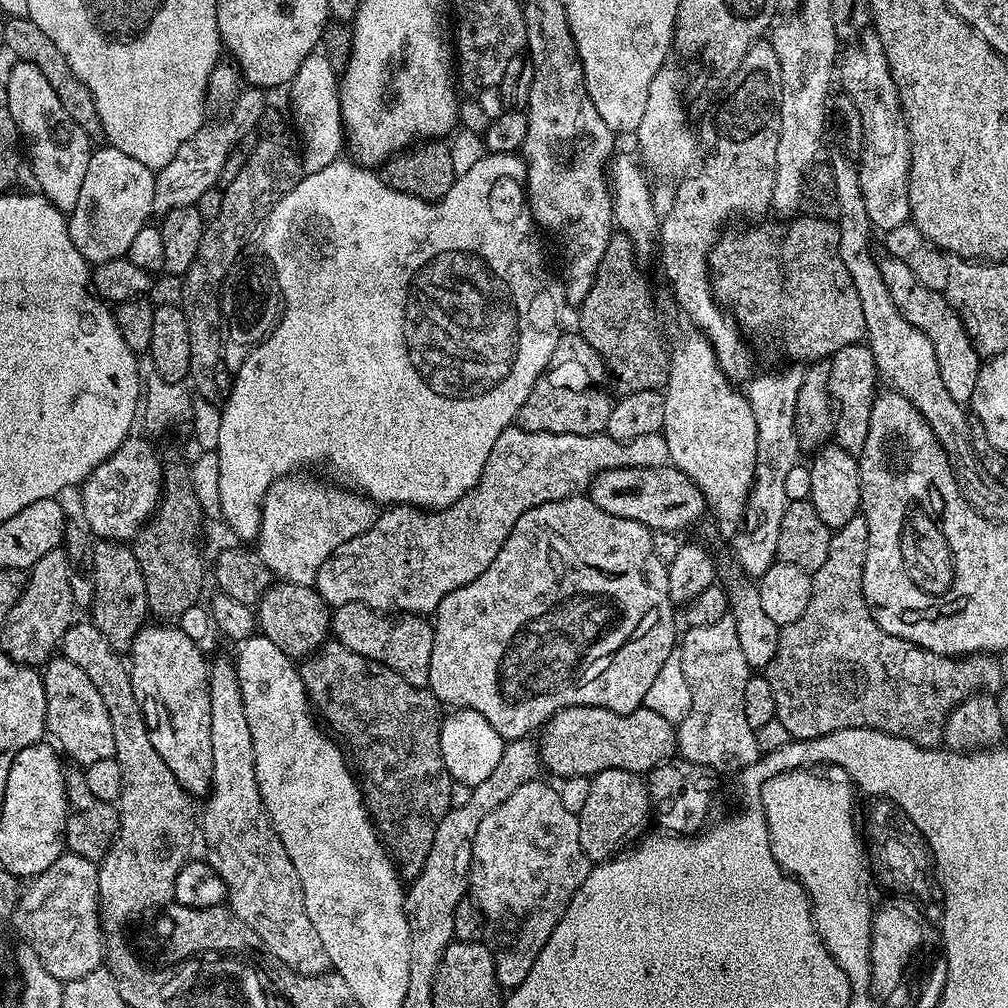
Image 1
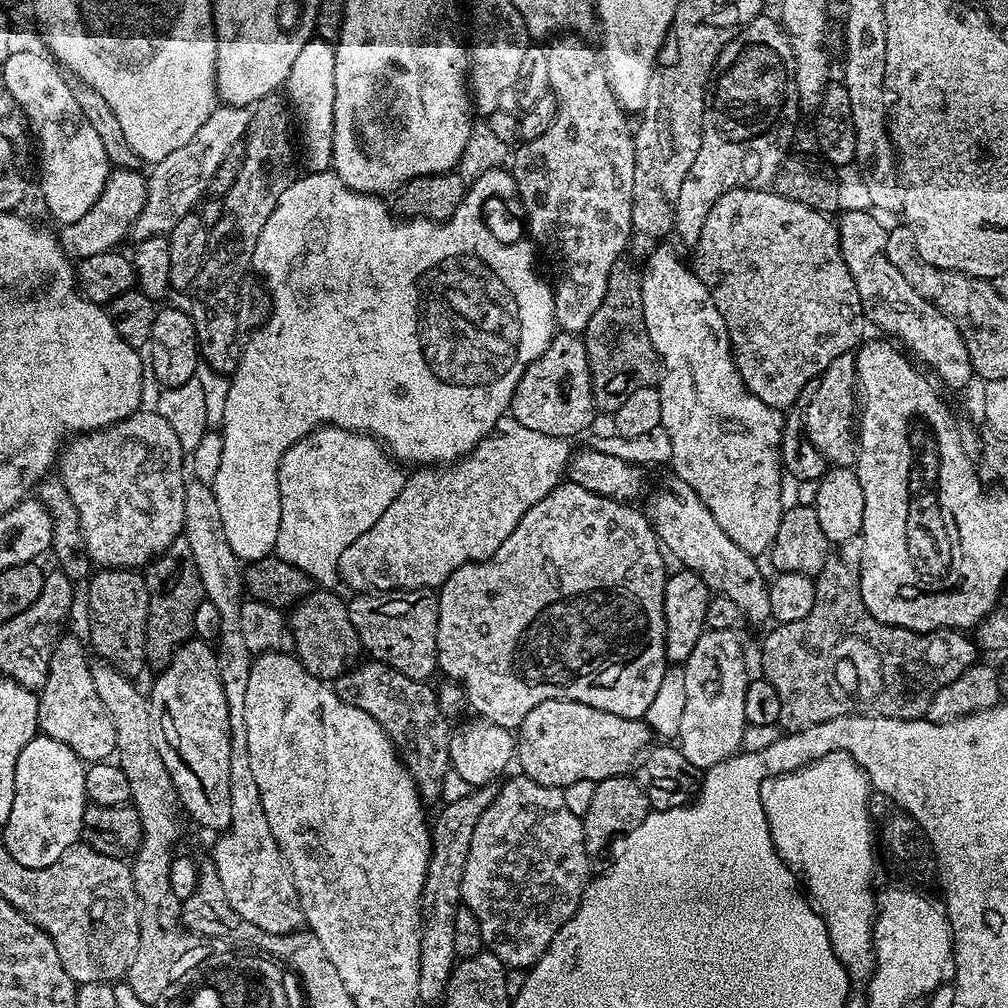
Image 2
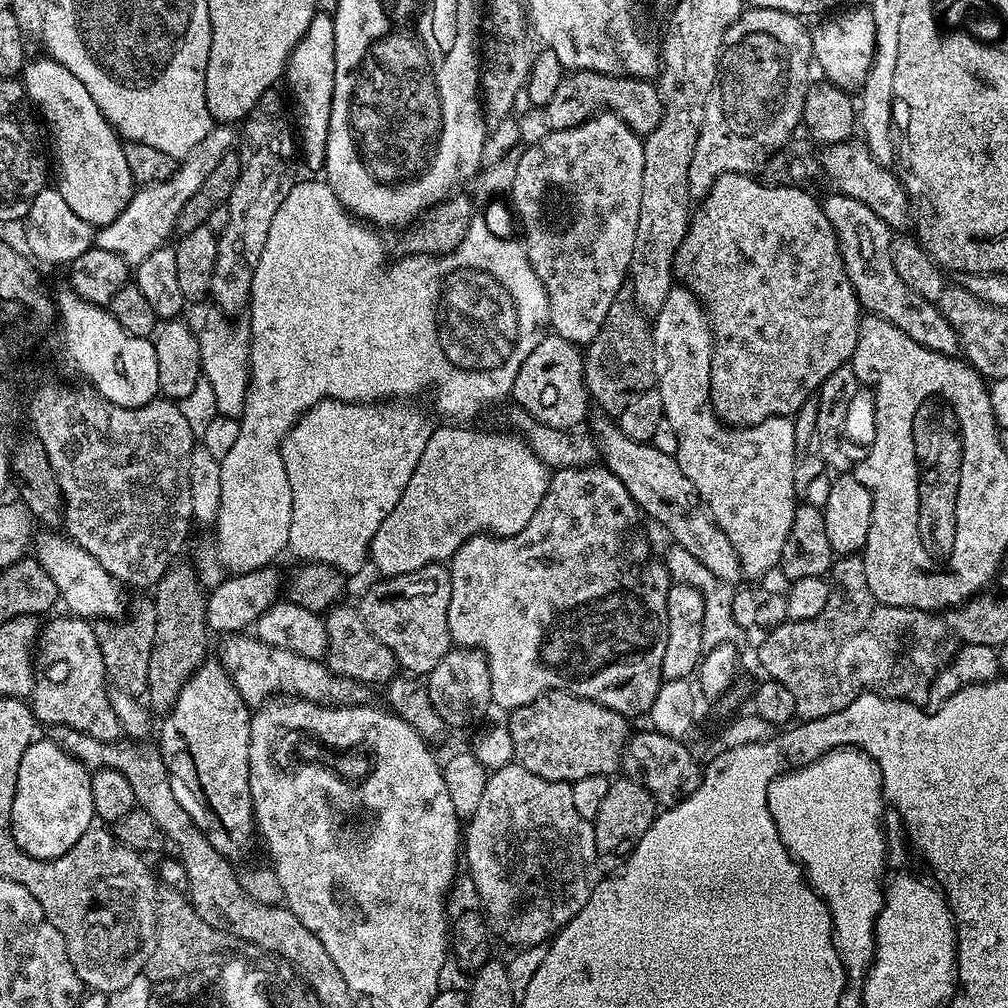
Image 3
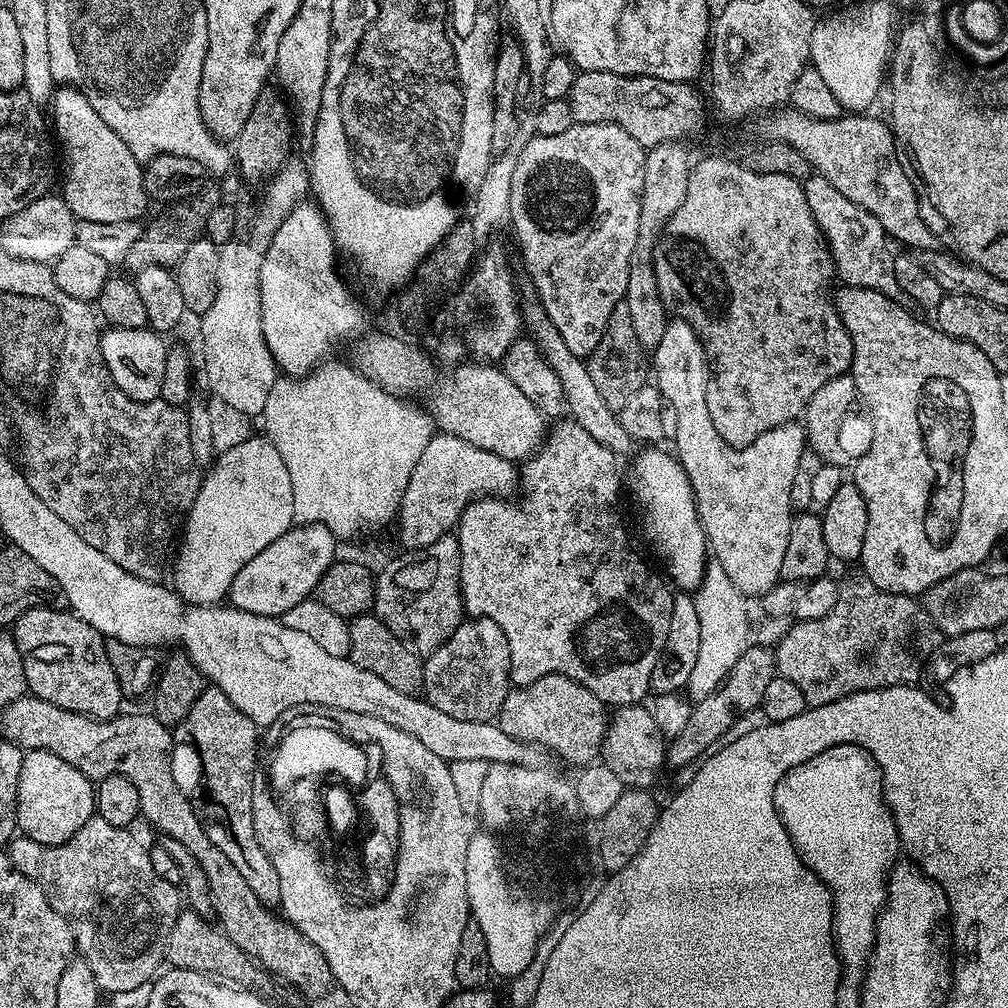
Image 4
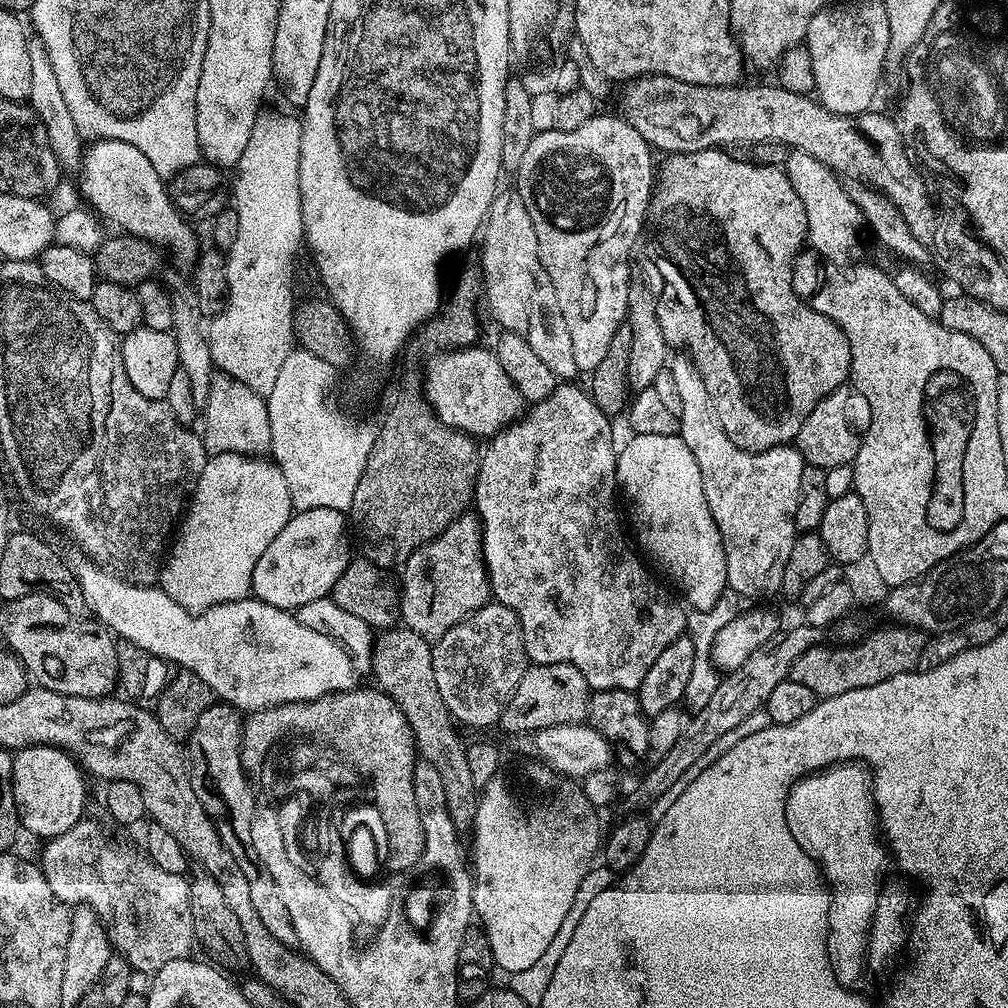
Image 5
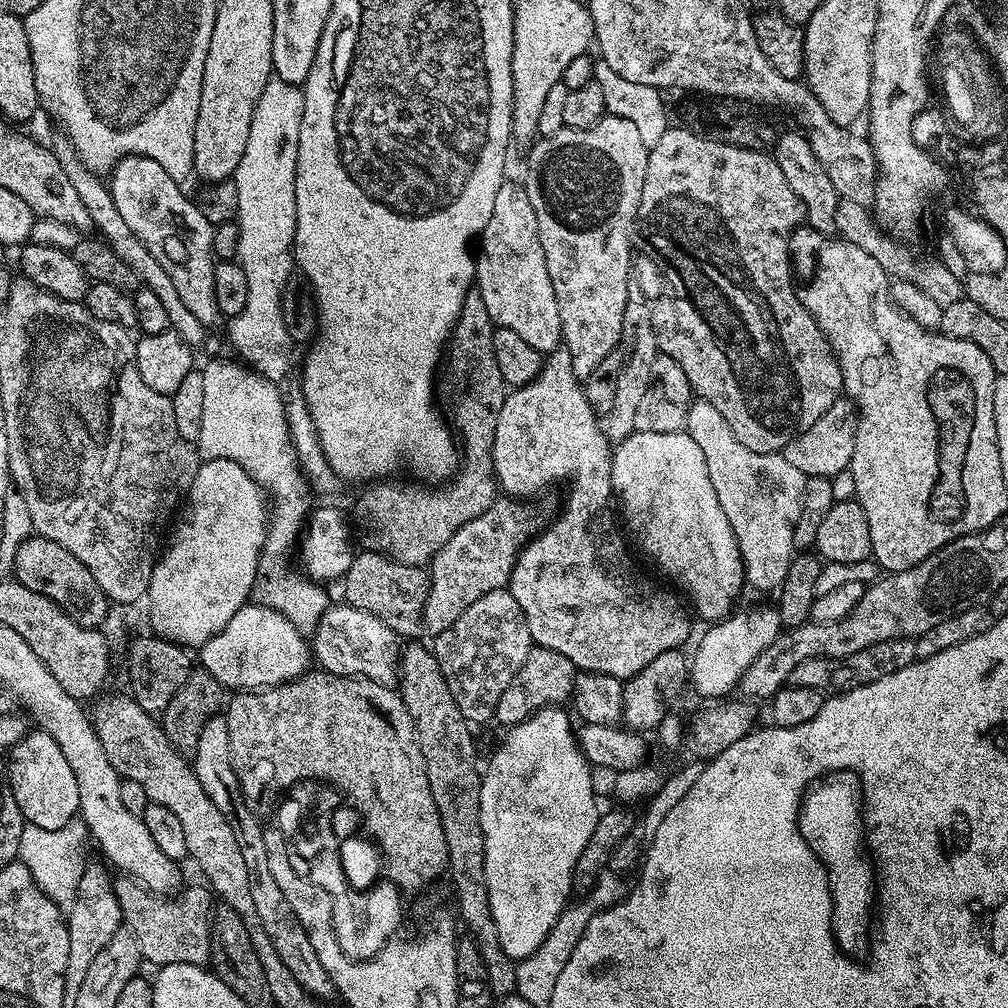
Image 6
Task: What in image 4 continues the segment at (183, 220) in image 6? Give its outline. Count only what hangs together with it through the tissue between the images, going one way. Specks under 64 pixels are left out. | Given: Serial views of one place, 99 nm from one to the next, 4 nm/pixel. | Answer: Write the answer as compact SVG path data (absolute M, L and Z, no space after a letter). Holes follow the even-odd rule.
M71 86L57 87L52 93L50 101L50 120L54 125L54 136L64 147L64 160L68 163L68 169L63 169L62 180L64 176L64 192L62 199L66 206L72 211L77 221L89 220L90 222L118 222L119 220L140 220L143 217L144 207L150 204L148 191L144 189L144 169L141 161L137 160L131 148L98 118L98 110L90 106L90 102L80 93L79 88Z

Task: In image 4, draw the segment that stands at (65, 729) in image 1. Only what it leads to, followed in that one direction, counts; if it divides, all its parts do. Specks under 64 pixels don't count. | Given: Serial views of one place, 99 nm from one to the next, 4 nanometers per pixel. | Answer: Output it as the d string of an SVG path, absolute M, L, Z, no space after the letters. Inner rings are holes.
M37 606L26 610L16 619L16 623L11 625L10 634L16 639L18 654L22 654L28 692L31 695L46 702L54 702L54 706L62 706L62 710L92 716L95 720L111 720L121 711L122 693L114 674L114 666L110 666L110 658L106 654L105 637L81 616L71 610Z

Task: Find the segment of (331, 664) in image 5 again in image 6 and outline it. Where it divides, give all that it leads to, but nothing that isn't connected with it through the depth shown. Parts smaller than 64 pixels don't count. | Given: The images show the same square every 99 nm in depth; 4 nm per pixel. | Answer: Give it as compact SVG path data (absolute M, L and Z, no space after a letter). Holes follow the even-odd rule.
M249 602L242 605L238 614L230 618L230 622L226 622L220 633L199 645L198 664L203 671L218 678L218 682L225 690L255 692L261 688L273 688L275 684L287 684L288 681L296 680L309 671L310 644L307 639L304 641L304 636L305 633L294 627L280 612L269 608L263 602Z

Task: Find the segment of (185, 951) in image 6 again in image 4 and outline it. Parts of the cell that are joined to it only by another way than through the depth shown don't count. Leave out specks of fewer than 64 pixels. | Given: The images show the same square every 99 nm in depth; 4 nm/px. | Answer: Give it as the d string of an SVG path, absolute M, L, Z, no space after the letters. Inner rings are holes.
M93 814L82 826L82 830L78 830L78 834L74 834L74 838L70 838L61 844L39 844L26 835L17 834L12 837L6 848L8 857L11 858L15 868L19 872L25 872L26 875L32 877L36 885L46 894L49 906L54 910L58 910L58 914L62 914L66 918L66 922L72 931L72 937L76 939L76 952L86 962L86 966L90 966L90 974L94 974L100 991L104 994L121 992L122 990L134 990L134 986L142 986L142 982L152 980L157 975L158 969L156 967L159 966L160 960L162 964L162 956L161 953L160 956L156 953L156 920L161 920L164 926L171 926L182 911L181 889L175 884L166 882L166 878L158 878L158 874L154 874L154 866L150 866L148 848L145 845L140 845L131 836L132 834L129 829L110 826L110 822L106 822L101 816Z

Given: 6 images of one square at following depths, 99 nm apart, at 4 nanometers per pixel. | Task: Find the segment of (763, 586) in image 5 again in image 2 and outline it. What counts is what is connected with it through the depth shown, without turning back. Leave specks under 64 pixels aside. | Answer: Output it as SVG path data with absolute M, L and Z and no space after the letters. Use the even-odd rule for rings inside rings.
M656 246L651 249L650 255L647 257L647 259L649 258L648 265L642 268L640 281L642 282L642 310L646 318L646 334L650 334L650 342L654 346L657 356L660 357L662 369L658 381L660 397L662 398L660 427L666 430L666 434L670 434L670 446L672 447L670 468L674 475L682 478L682 482L686 482L686 486L690 486L694 490L694 494L698 494L698 498L702 498L702 502L710 510L710 514L714 514L718 526L722 526L722 530L726 530L726 534L730 534L730 538L734 538L734 542L738 542L738 546L742 546L742 550L746 550L752 556L759 557L760 552L767 553L771 549L774 538L778 534L778 522L782 522L782 514L786 507L786 501L780 497L780 476L782 477L780 431L784 428L784 420L780 416L783 415L781 409L771 408L769 404L762 402L755 394L748 391L748 387L744 385L738 374L736 361L732 358L732 344L728 340L726 322L722 318L710 290L698 279L695 271L689 265L687 268L682 261L676 260L675 254L670 249L664 247Z

